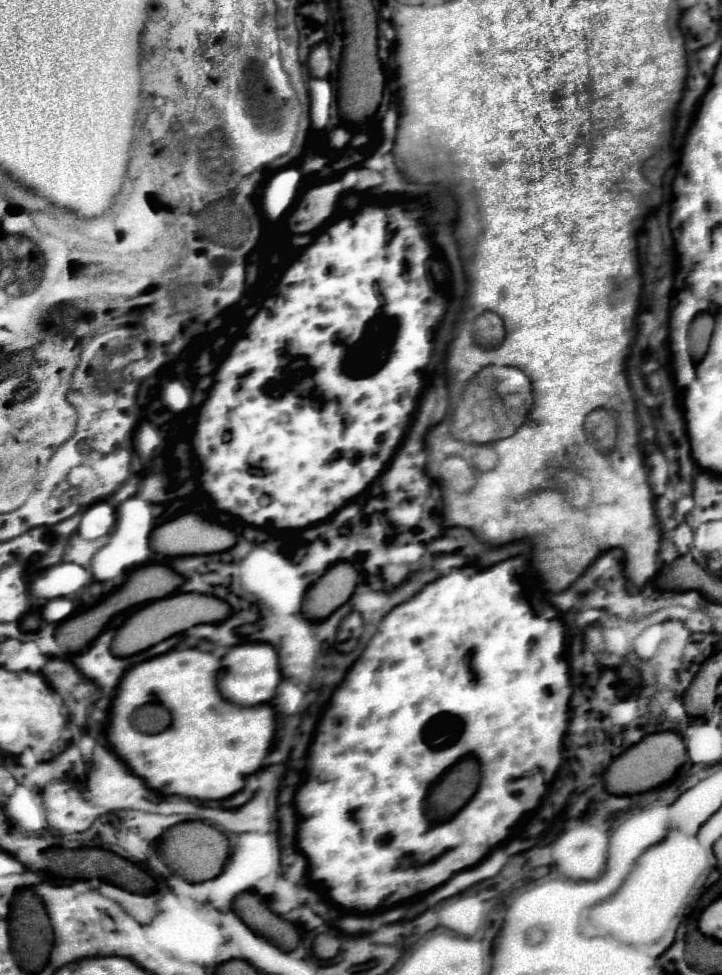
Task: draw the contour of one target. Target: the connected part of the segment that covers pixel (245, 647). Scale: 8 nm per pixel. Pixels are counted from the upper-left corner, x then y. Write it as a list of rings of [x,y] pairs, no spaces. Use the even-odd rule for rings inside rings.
[[[242,643],[232,647],[232,651],[222,657],[224,671],[220,675],[220,691],[226,699],[238,705],[262,705],[272,701],[276,695],[276,687],[282,679],[280,667],[278,667],[278,653],[268,643]]]

